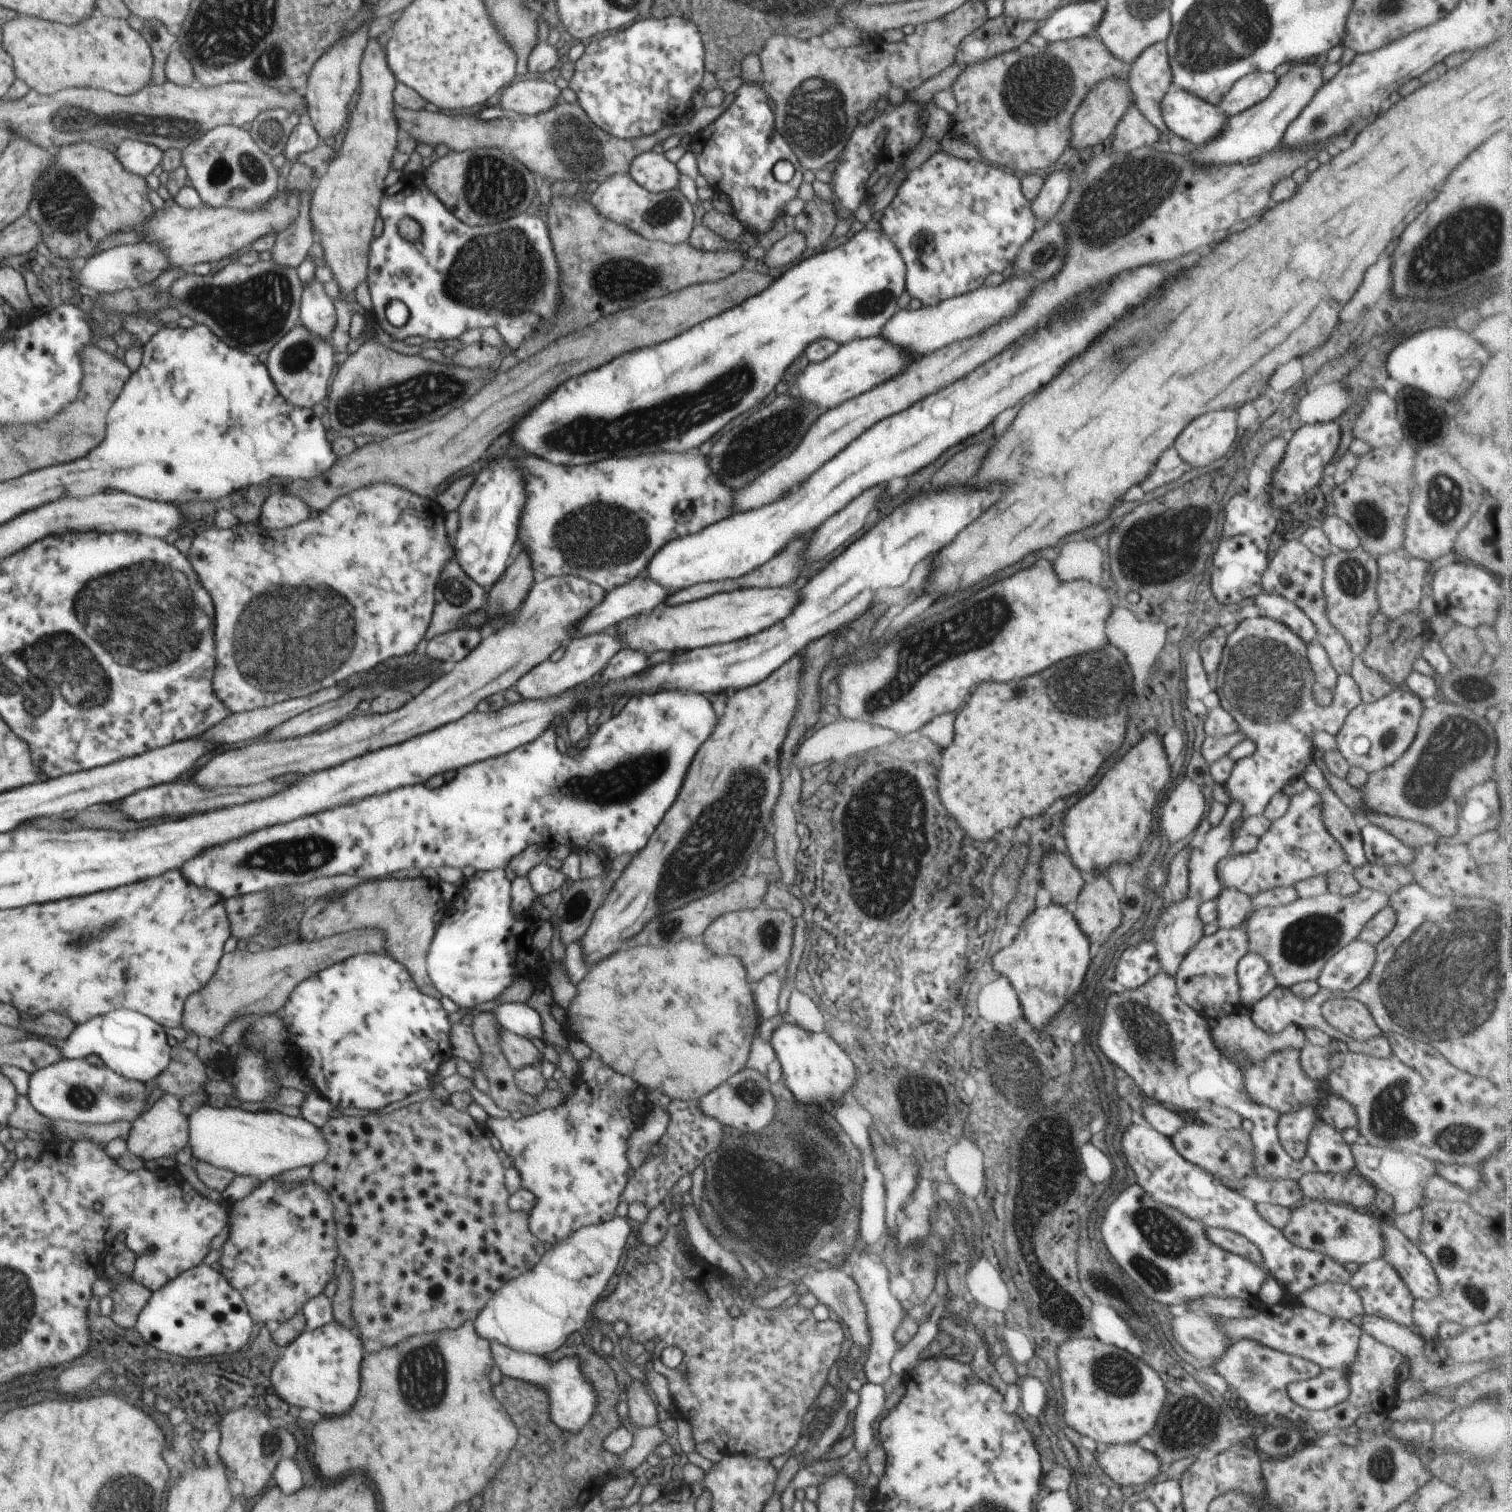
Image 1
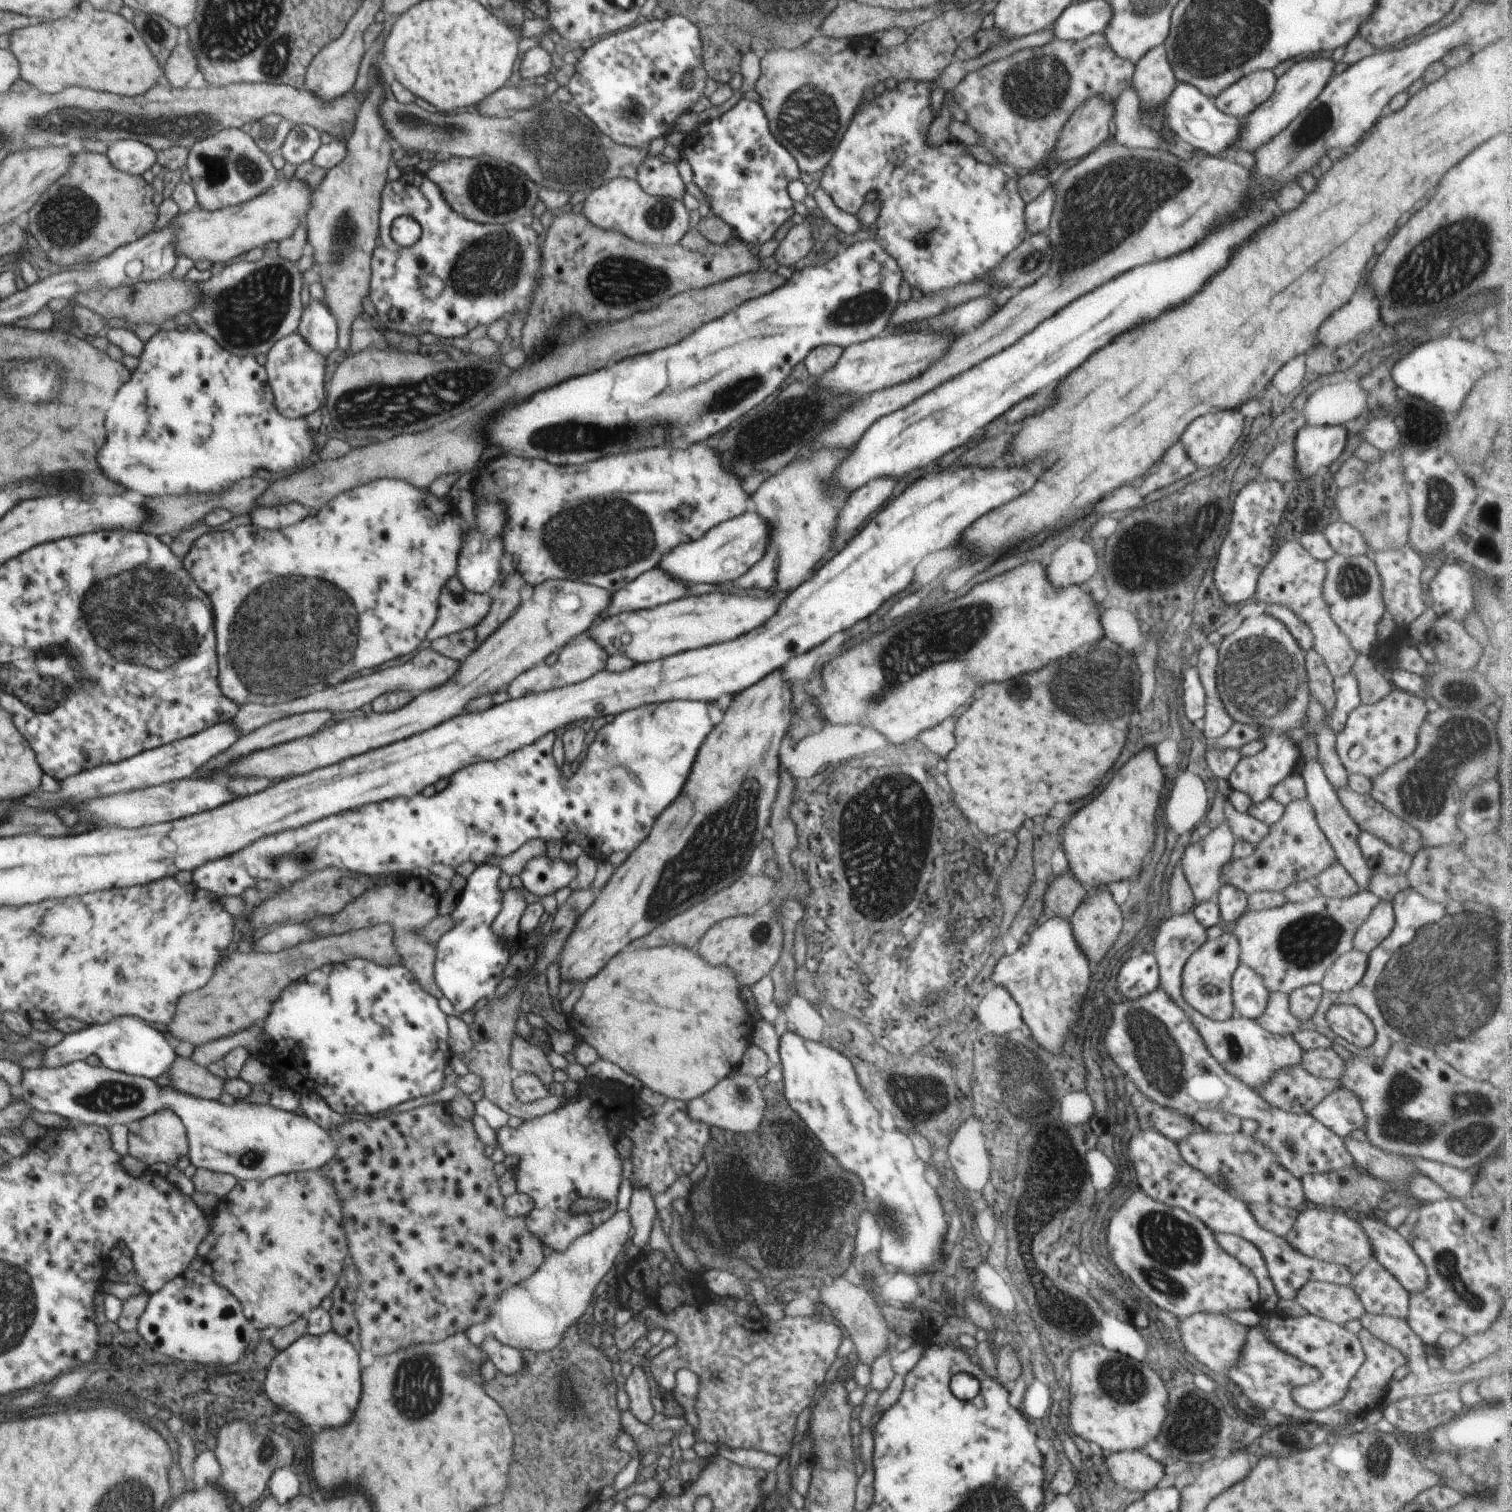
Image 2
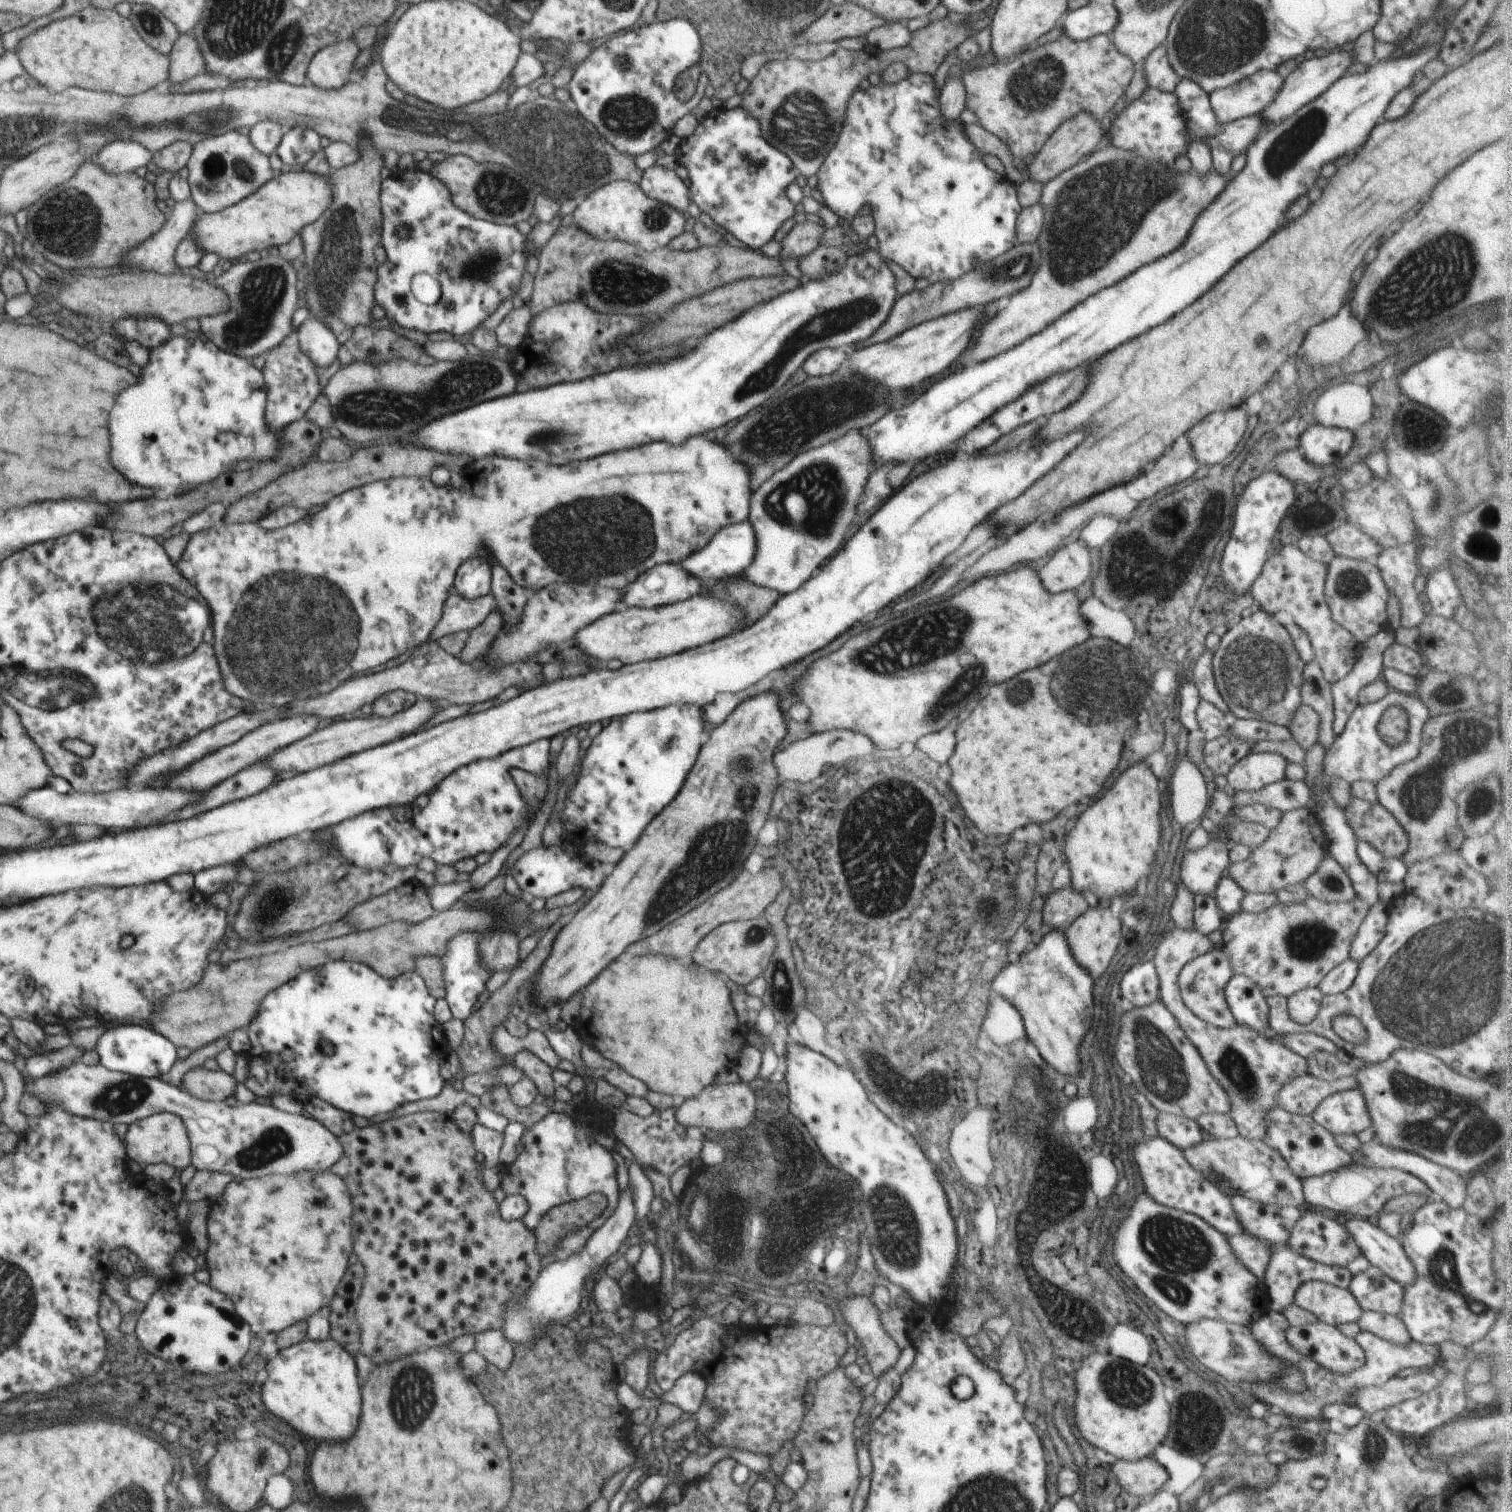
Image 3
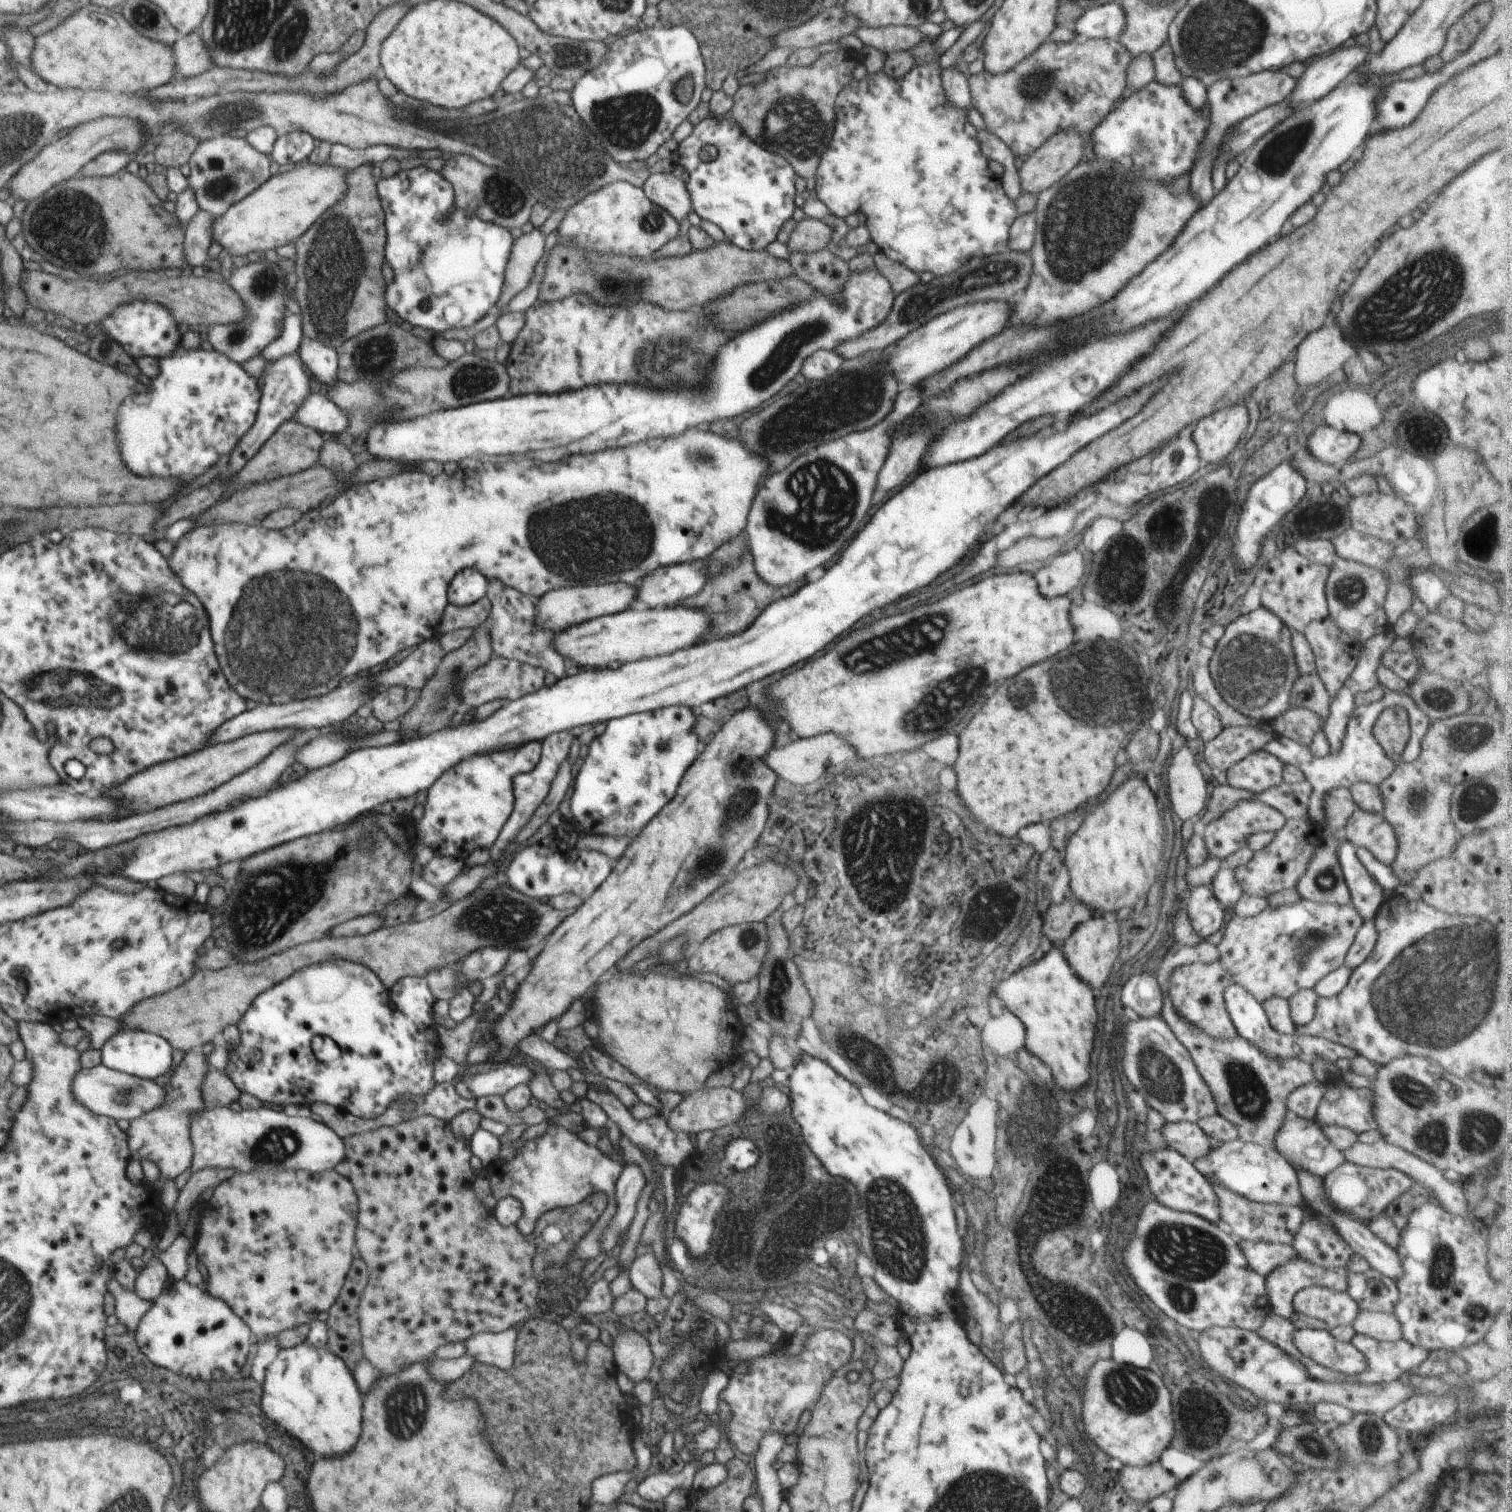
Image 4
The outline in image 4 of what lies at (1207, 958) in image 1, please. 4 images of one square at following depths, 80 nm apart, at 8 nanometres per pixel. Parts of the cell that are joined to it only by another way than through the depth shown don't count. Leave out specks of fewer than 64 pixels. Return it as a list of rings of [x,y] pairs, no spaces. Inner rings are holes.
[[[1220,960],[1213,963],[1190,963],[1172,969],[1169,997],[1176,1012],[1200,1032],[1215,1039],[1231,1039],[1235,1026],[1229,1017],[1223,994],[1232,984],[1230,973]]]

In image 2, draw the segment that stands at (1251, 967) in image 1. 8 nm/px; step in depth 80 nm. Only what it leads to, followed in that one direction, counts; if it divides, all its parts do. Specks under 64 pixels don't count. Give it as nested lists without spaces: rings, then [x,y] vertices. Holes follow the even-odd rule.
[[[1240,965],[1234,971],[1231,997],[1236,1016],[1256,1022],[1267,1005],[1269,994],[1262,979],[1251,968]]]

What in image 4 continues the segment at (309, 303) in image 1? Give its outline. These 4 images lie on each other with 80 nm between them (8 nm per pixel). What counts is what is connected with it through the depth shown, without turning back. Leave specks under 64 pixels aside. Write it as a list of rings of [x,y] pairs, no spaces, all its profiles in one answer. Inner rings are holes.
[[[304,337],[298,353],[312,380],[318,380],[328,389],[332,389],[339,382],[339,356],[330,345]]]

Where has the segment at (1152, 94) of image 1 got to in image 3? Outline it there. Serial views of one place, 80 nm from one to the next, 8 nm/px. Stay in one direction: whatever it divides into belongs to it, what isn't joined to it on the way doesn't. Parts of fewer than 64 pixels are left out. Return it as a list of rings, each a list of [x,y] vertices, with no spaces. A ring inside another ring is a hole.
[[[1164,44],[1156,47],[1142,62],[1147,78],[1147,87],[1161,91],[1175,92],[1180,78],[1168,60],[1167,48]]]

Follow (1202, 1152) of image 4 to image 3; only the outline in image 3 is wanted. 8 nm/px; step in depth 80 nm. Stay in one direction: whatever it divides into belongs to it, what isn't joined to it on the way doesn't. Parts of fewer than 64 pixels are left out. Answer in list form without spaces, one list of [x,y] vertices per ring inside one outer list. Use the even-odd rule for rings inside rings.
[[[1159,1112],[1156,1124],[1159,1136],[1180,1150],[1191,1149],[1203,1141],[1201,1126],[1195,1120]]]

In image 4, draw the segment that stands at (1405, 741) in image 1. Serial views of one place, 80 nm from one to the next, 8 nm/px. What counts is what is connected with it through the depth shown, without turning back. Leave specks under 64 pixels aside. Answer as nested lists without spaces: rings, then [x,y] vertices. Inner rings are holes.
[[[1383,690],[1380,698],[1368,701],[1367,704],[1354,709],[1352,716],[1349,718],[1345,735],[1343,736],[1341,749],[1336,751],[1336,754],[1317,757],[1308,752],[1307,746],[1280,736],[1276,736],[1276,738],[1267,743],[1262,749],[1262,752],[1276,755],[1284,765],[1291,764],[1297,766],[1305,774],[1305,780],[1313,788],[1309,800],[1309,819],[1314,824],[1322,826],[1324,822],[1323,800],[1324,795],[1329,790],[1336,787],[1346,787],[1349,789],[1354,783],[1372,783],[1379,785],[1393,773],[1395,764],[1398,761],[1411,763],[1421,753],[1421,744],[1424,735],[1431,727],[1431,723],[1426,713],[1417,707],[1417,704],[1412,700],[1408,692]],[[1390,707],[1402,707],[1404,710],[1407,710],[1409,727],[1411,728],[1409,743],[1398,758],[1389,757],[1380,744],[1378,744],[1373,733],[1373,726],[1376,719],[1382,711]]]

